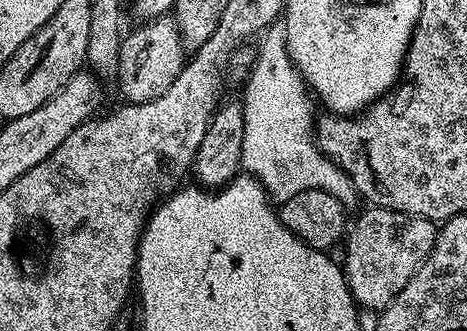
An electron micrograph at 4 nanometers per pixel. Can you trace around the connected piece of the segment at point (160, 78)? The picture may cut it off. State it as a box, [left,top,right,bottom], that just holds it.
[118,16,186,105]

